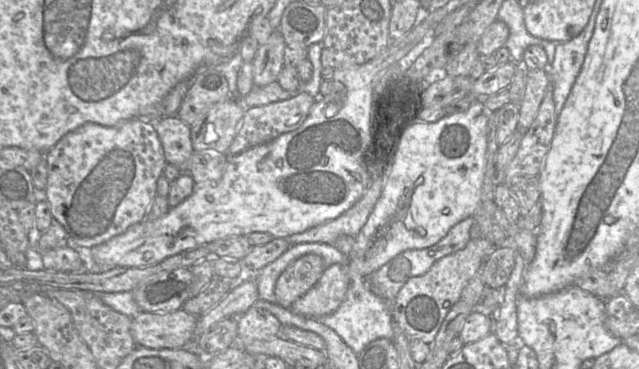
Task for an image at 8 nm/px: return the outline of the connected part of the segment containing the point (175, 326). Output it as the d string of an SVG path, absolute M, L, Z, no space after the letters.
M183 309L171 313L141 311L132 319L132 335L138 346L180 349L194 337L198 318Z

